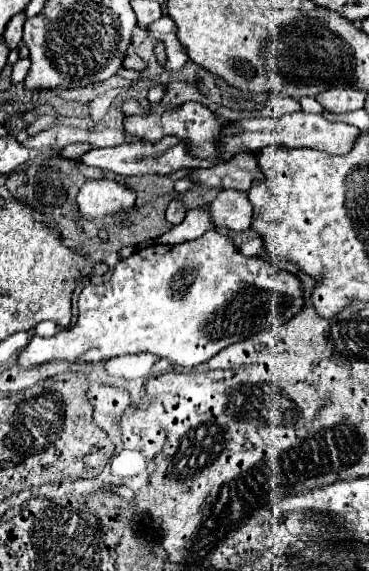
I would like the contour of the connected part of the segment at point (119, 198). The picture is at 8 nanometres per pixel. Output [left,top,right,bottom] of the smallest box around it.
[77,179,135,221]

